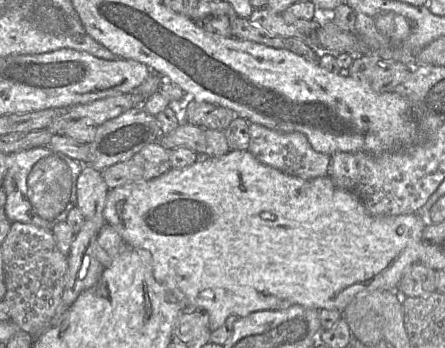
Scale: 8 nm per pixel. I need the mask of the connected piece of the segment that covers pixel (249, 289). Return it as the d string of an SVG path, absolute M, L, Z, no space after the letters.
M231 150L218 157L200 157L190 166L171 168L157 178L110 189L103 216L126 245L147 250L151 254L155 279L174 294L185 310L203 309L207 312L211 331L223 325L230 315L245 317L253 312L284 310L293 305L343 311L361 292L377 289L395 291L407 268L418 262L422 232L427 225L426 217L422 217L419 212L397 216L372 216L354 193L337 187L329 175L308 180L288 175L261 163L248 150Z

